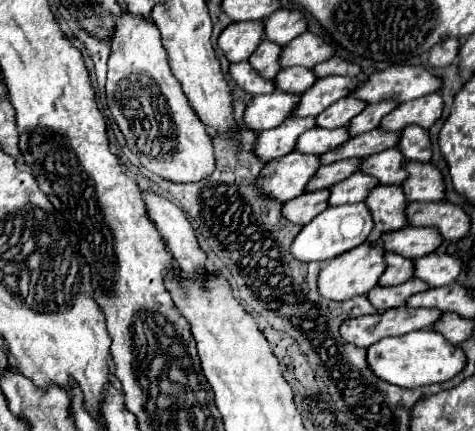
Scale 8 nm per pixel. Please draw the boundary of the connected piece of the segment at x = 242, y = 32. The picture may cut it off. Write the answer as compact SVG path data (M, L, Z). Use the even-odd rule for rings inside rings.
M233 22L219 36L219 48L225 52L229 62L243 62L257 50L265 38L265 24L257 22Z

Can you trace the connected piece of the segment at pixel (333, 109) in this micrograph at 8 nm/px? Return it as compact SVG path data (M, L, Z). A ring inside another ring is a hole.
M341 98L335 104L331 104L325 112L321 112L317 116L317 126L321 128L341 128L341 126L349 126L349 122L361 114L365 110L367 102L359 100L359 98Z

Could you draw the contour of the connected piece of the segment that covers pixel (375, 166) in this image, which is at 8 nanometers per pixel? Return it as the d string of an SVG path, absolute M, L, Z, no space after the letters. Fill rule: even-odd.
M389 148L385 152L373 154L363 160L361 172L375 176L379 184L401 184L409 178L409 172L405 170L405 156L399 148Z

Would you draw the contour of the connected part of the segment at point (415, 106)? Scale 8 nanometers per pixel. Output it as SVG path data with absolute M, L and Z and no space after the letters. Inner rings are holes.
M429 94L413 102L403 102L399 104L397 110L391 112L391 116L383 120L381 128L389 132L399 132L411 124L417 124L421 128L431 128L441 118L443 106L445 104L441 94Z

